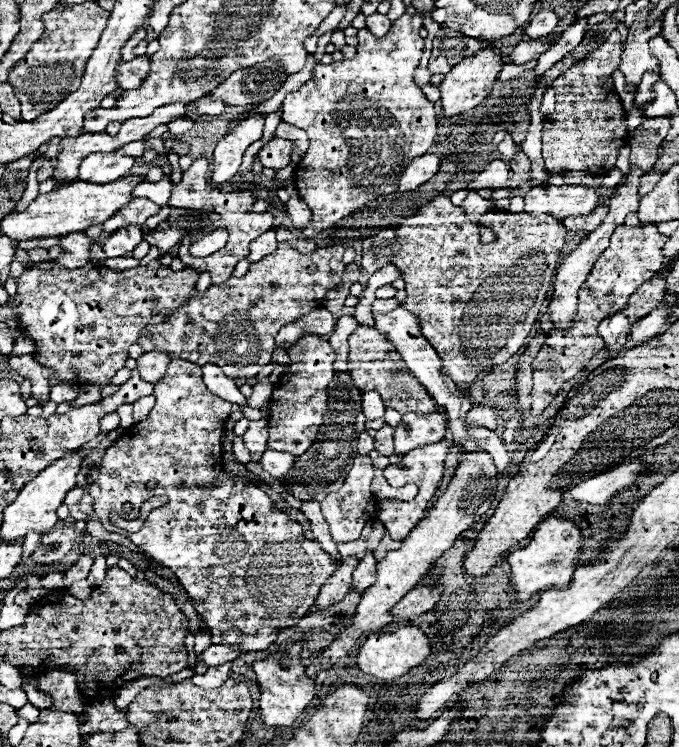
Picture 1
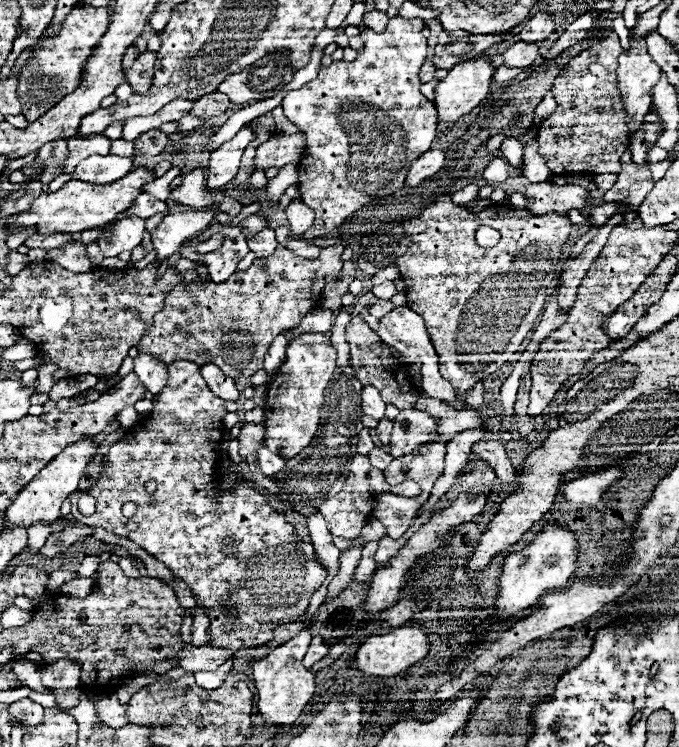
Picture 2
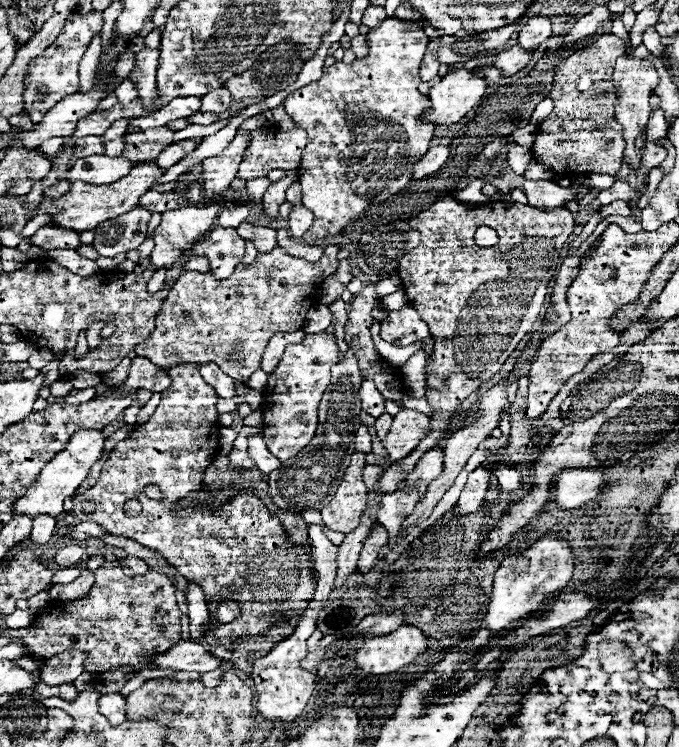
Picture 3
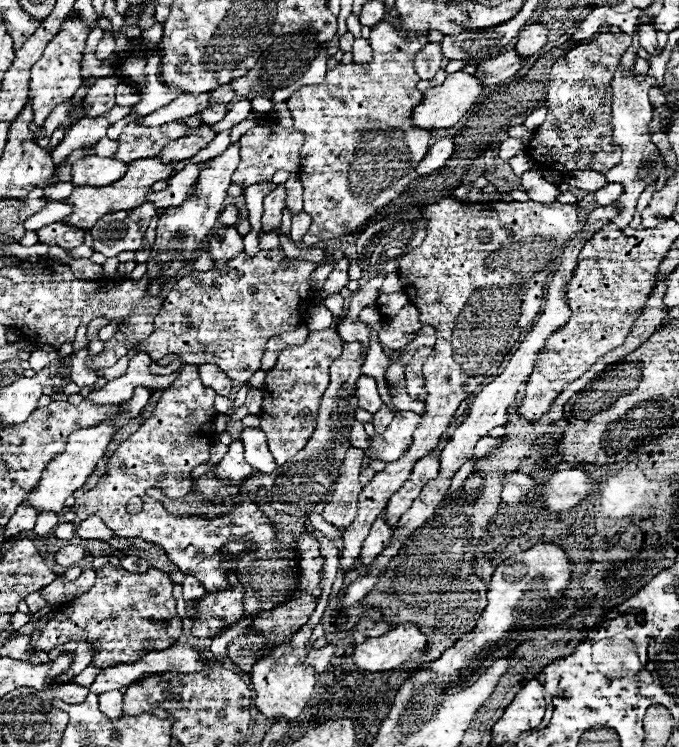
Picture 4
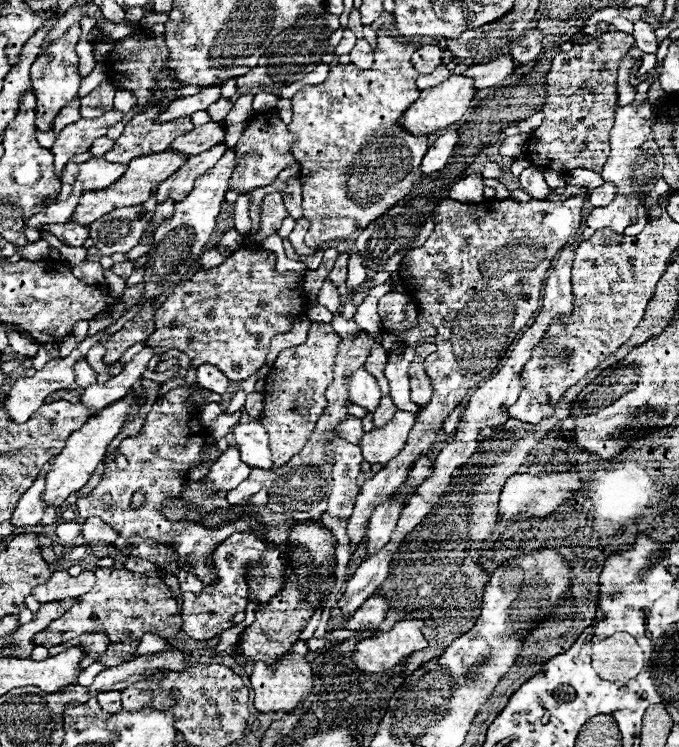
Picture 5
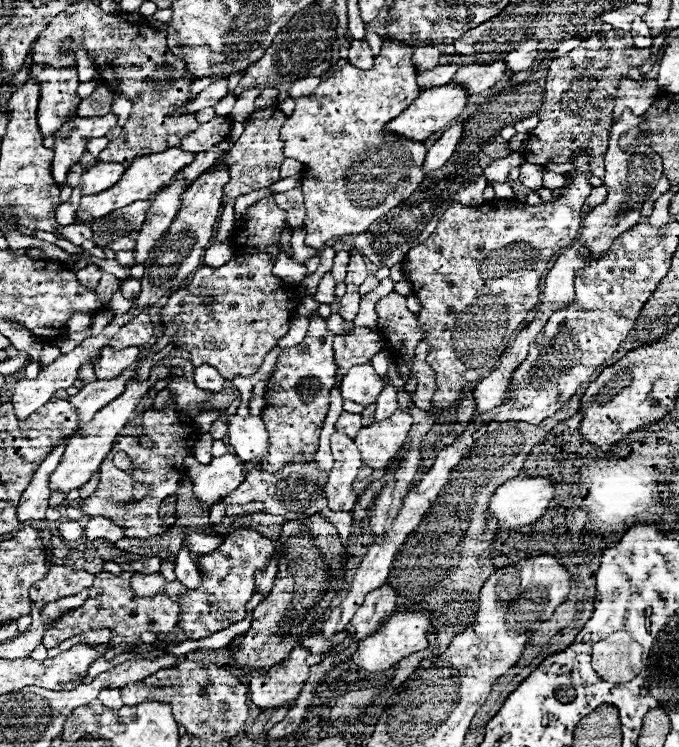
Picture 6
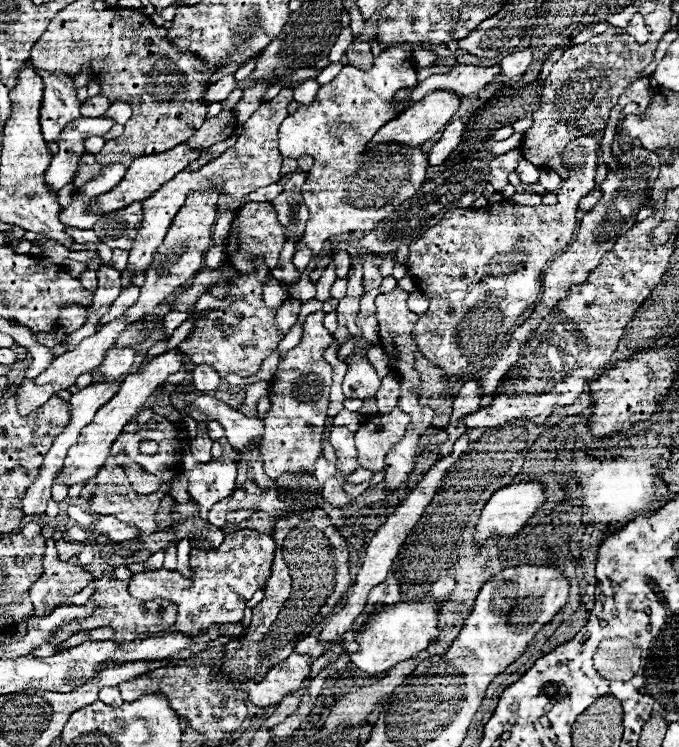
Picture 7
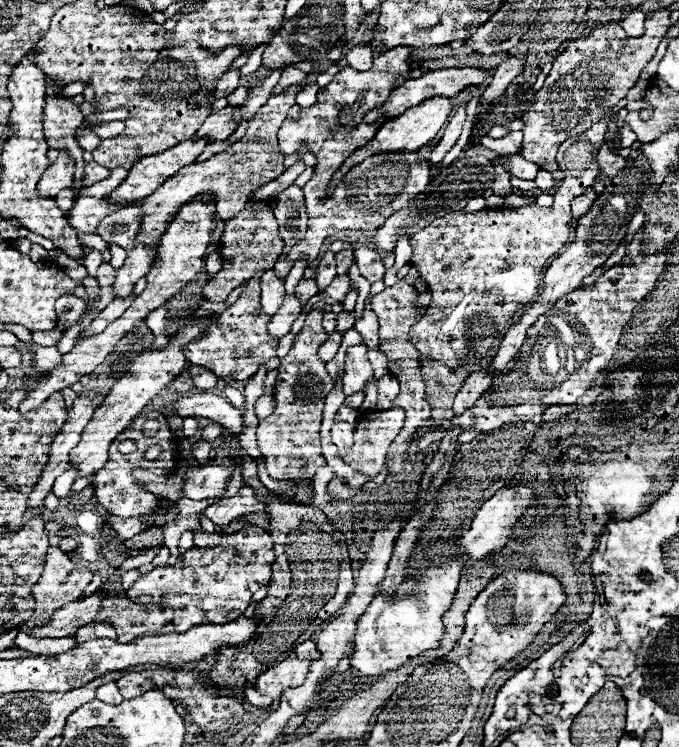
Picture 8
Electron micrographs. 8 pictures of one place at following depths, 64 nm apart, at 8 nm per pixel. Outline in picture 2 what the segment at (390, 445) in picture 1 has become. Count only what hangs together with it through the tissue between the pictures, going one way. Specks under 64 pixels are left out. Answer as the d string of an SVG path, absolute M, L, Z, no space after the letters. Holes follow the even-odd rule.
M382 418L380 424L378 424L378 428L376 428L376 436L378 436L378 440L380 440L380 444L382 444L384 448L388 448L390 432L392 432L392 422L386 420L386 418Z

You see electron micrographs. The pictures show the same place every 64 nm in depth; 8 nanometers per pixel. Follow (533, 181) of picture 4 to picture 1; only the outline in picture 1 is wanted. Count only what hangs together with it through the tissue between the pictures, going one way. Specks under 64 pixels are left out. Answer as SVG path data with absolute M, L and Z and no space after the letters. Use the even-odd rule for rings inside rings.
M562 184L562 186L536 186L528 190L524 196L526 206L524 212L530 216L550 214L556 220L564 220L568 216L586 216L600 206L600 198L594 188L578 186L578 184Z

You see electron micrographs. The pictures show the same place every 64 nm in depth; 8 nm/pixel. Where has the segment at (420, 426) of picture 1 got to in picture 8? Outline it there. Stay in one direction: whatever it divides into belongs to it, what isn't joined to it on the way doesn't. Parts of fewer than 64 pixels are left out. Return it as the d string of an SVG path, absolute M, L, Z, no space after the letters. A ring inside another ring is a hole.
M392 408L377 411L370 419L360 420L354 430L354 446L342 456L342 460L366 476L374 478L380 474L386 464L388 446L400 434L404 418L406 414L402 408Z

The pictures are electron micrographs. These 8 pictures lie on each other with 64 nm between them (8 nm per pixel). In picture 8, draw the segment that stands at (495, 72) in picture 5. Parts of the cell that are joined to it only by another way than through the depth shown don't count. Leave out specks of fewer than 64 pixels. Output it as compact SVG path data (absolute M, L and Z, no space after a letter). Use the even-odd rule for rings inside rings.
M466 66L466 68L432 70L432 72L424 74L422 78L408 80L408 82L404 82L402 86L394 88L392 94L390 94L390 98L388 98L388 102L386 102L382 108L376 108L376 110L368 112L364 120L366 120L366 122L376 122L380 116L384 116L386 120L388 120L388 118L396 118L398 114L402 114L402 112L408 110L410 106L418 106L418 102L422 102L422 100L426 100L426 98L432 98L434 94L446 94L448 98L452 98L452 96L456 96L458 92L462 92L464 88L468 88L468 86L482 86L488 78L492 78L492 74L494 74L492 70L480 70L480 68L470 68L470 66Z

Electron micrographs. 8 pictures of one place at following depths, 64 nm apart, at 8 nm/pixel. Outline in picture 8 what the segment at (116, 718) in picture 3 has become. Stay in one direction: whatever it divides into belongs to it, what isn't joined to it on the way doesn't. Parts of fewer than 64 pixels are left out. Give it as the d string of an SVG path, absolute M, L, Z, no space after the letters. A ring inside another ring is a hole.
M108 682L108 684L100 686L98 692L96 692L96 696L98 696L102 702L110 702L110 704L118 704L118 702L124 700L122 694L118 692L118 688L116 688L114 682Z

